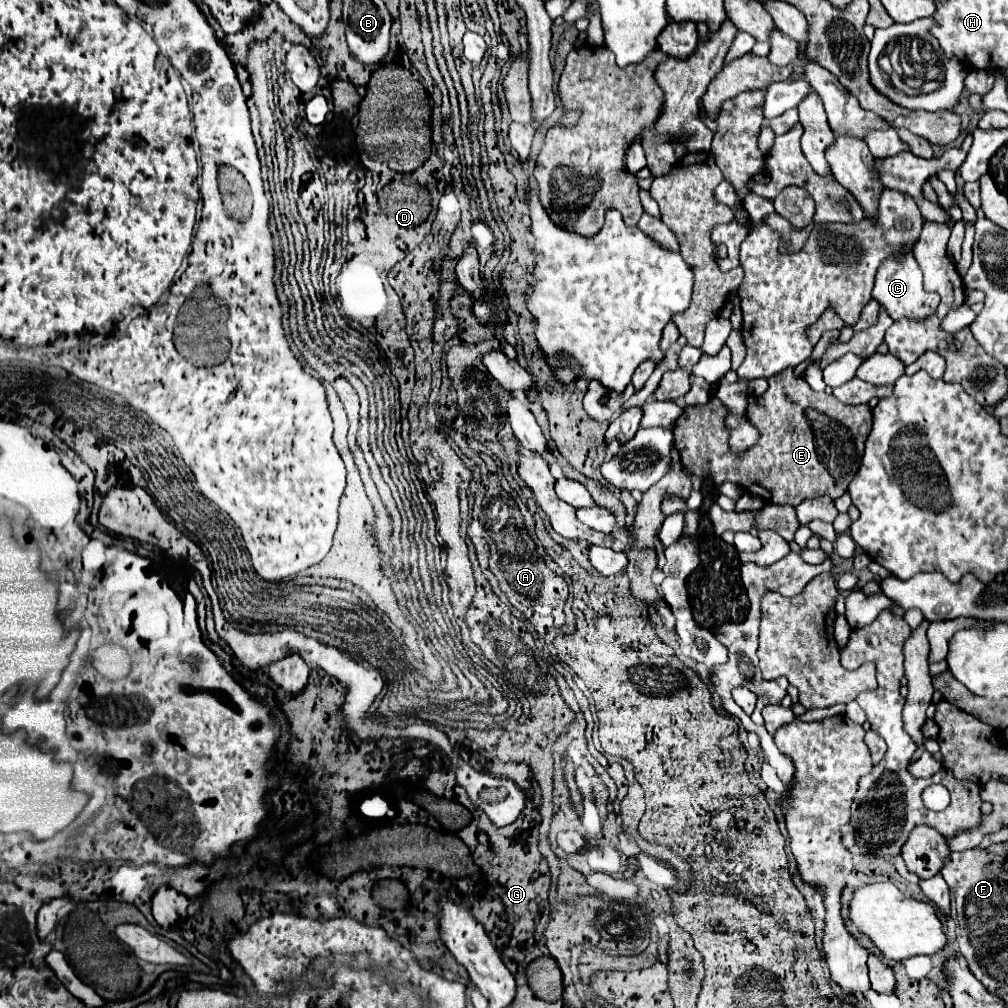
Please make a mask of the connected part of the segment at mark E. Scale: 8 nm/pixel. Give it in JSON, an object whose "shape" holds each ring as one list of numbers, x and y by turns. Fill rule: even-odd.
{"shape":[[788,367,782,373,768,379,768,389,762,395,748,395,748,407,746,407,746,419,760,431,758,443,752,445,748,451,732,451,728,443,728,425,724,419,728,417,728,409,718,403,710,401,708,405,700,407,686,407,684,415,678,419,678,429,674,427,674,443,682,453,682,463,686,469,690,469,696,475,696,469,700,469,700,475,704,479,712,479,716,487,720,487,726,481,732,481,740,485,744,491,762,497,766,503,774,505,792,505,798,507,804,499,818,499,820,495,828,495,832,499,838,499,846,493,848,483,856,475,866,437,872,429,872,409,868,405,844,405,834,395,820,393,816,395,810,385,804,381,804,377,794,375,794,369],[826,465,834,465,834,477,826,469]]}

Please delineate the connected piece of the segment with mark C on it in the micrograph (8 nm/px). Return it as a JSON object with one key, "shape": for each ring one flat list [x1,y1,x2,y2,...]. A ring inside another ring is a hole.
{"shape":[[902,247,898,257,890,255,890,259,884,259,884,263,878,267,872,297,888,311,888,315,892,319,900,319,900,317,924,319,924,317,932,315,938,307,938,295,930,295,922,287,920,265,916,263,916,259,908,247]]}

